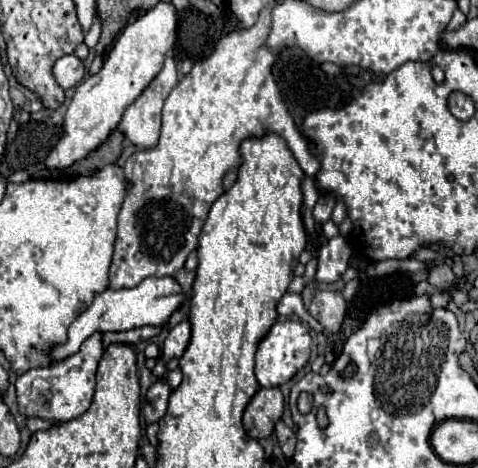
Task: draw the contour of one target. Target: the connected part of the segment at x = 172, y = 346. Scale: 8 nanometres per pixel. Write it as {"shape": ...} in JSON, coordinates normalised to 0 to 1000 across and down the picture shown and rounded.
{"shape":[[[381,686],[381,694],[372,690],[368,699],[356,703],[343,737],[339,737],[339,759],[326,767],[326,784],[322,784],[322,801],[343,801],[347,797],[347,776],[360,767],[360,763],[377,763],[389,746],[397,729],[397,690],[393,686]]]}

